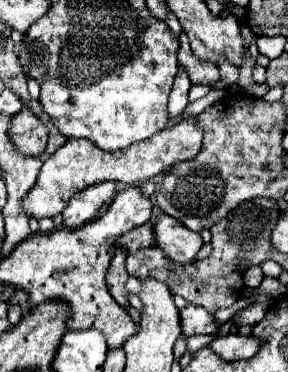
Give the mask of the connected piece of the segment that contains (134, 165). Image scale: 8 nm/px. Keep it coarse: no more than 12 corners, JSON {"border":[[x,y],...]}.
{"border":[[197,117],[103,151],[67,139],[23,197],[35,217],[103,181],[141,185],[201,149]]}

